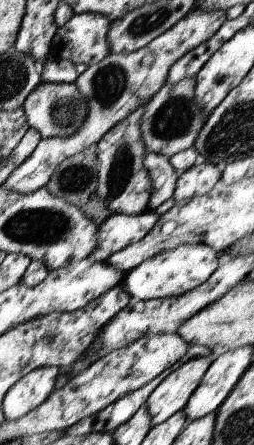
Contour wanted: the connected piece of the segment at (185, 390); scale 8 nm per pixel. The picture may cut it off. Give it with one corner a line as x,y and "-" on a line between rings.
213,355
194,358
185,362
181,368
169,370
164,375
161,384
153,390
145,404
148,406
153,427
184,408
213,360

